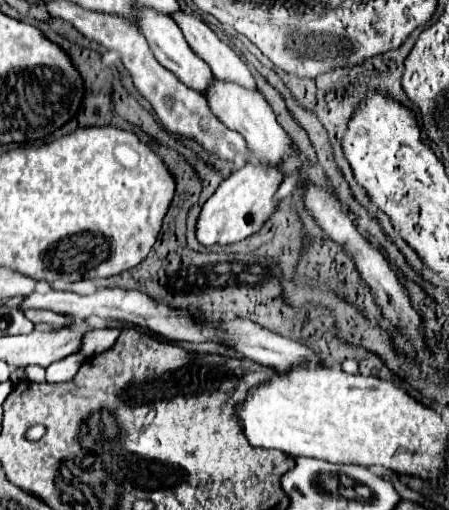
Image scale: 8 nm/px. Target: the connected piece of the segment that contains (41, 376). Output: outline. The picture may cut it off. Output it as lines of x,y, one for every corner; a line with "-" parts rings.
30,365
25,368
25,374
28,381
35,383
45,382
45,369
38,365

